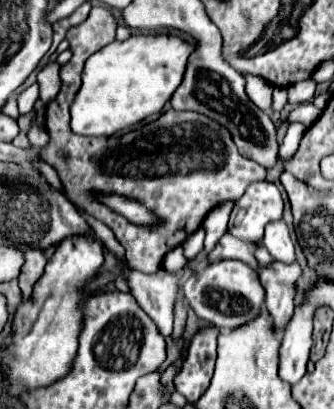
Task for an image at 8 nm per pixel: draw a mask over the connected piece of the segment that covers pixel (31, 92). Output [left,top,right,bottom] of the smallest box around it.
[17,84,39,114]

